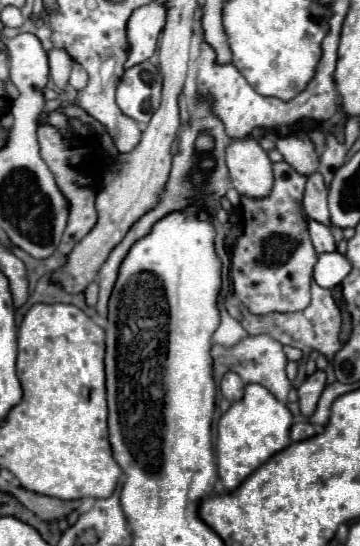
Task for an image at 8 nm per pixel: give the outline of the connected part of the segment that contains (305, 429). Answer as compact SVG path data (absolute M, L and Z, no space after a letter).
M298 422L298 424L294 424L292 430L290 430L290 438L292 438L292 442L308 440L308 438L312 438L314 434L316 434L316 430L314 430L314 426L312 426L310 422Z

